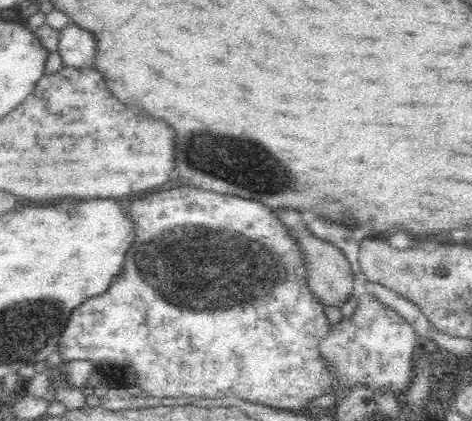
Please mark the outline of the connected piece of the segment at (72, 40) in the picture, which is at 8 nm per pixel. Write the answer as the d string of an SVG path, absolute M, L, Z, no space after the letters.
M70 22L61 29L59 44L64 65L75 68L94 66L98 40L92 30Z

